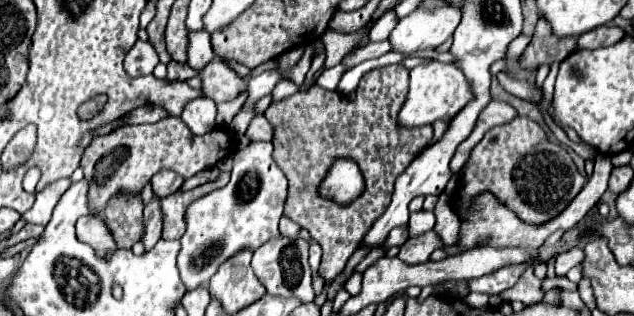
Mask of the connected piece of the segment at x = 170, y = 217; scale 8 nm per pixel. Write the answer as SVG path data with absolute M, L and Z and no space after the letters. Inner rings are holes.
M219 174L217 180L213 182L207 182L207 184L201 184L189 192L181 192L177 190L175 194L167 196L165 200L161 200L161 214L163 214L163 234L161 238L163 240L179 240L181 238L181 232L185 232L185 220L183 220L183 214L185 214L185 208L199 196L207 194L209 190L215 190L215 188L221 188L229 182L229 174Z

